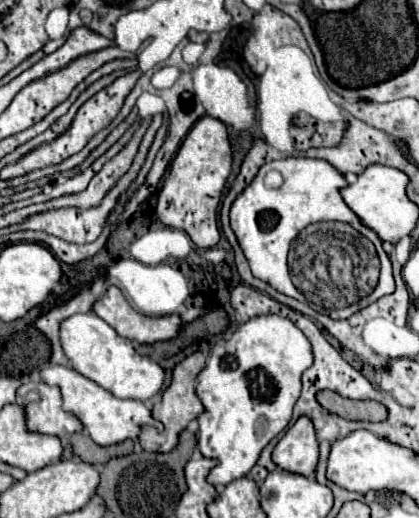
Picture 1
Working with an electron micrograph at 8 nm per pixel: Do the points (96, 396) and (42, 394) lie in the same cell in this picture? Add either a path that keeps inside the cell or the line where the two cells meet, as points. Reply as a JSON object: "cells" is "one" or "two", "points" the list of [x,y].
{"cells":"two","points":[[40,379],[48,385],[59,387],[63,401],[62,407],[80,419],[85,427],[84,431]]}

